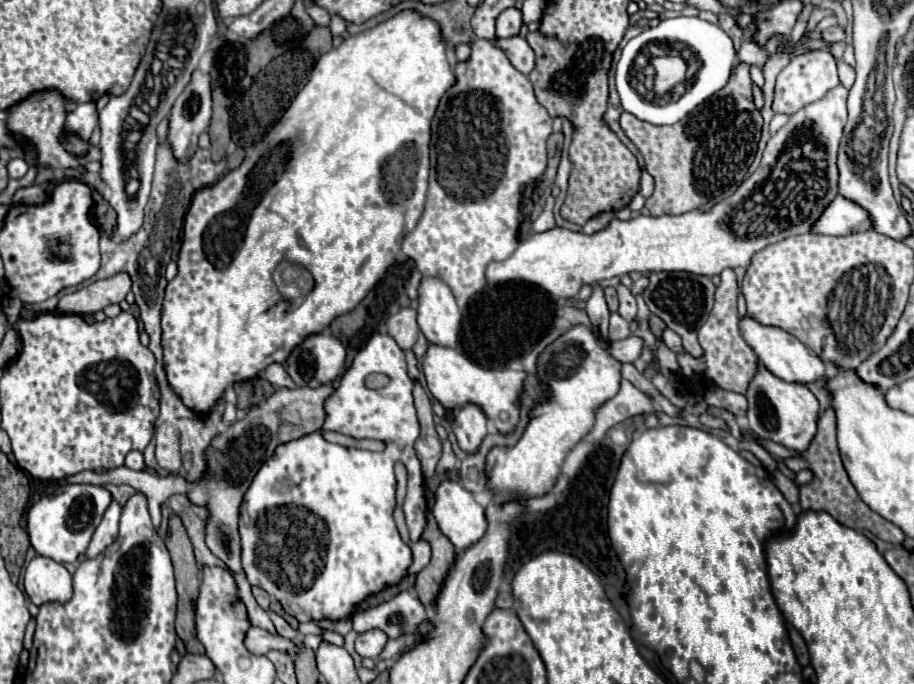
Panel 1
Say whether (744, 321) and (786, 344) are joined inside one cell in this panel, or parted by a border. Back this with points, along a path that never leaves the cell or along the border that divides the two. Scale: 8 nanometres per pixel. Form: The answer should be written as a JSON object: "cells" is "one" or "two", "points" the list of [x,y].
{"cells":"one","points":[[761,345]]}

